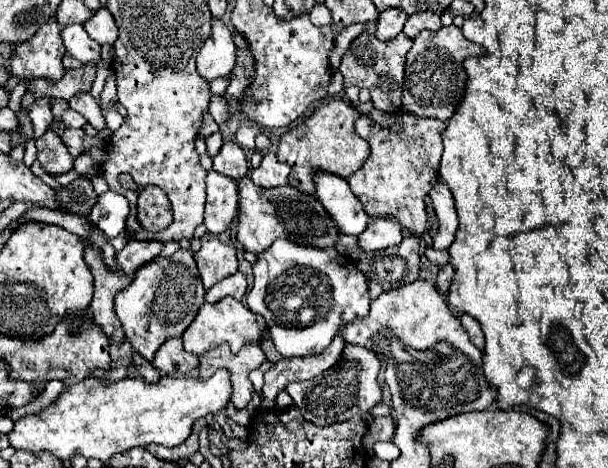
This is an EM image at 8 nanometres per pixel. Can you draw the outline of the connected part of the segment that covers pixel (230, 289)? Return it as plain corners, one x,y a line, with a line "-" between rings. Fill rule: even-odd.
235,272
231,276
219,280
215,286
211,286
205,294
205,302
213,304
225,296
233,296
235,300
241,300
245,296
245,292
247,292
247,280
241,272

